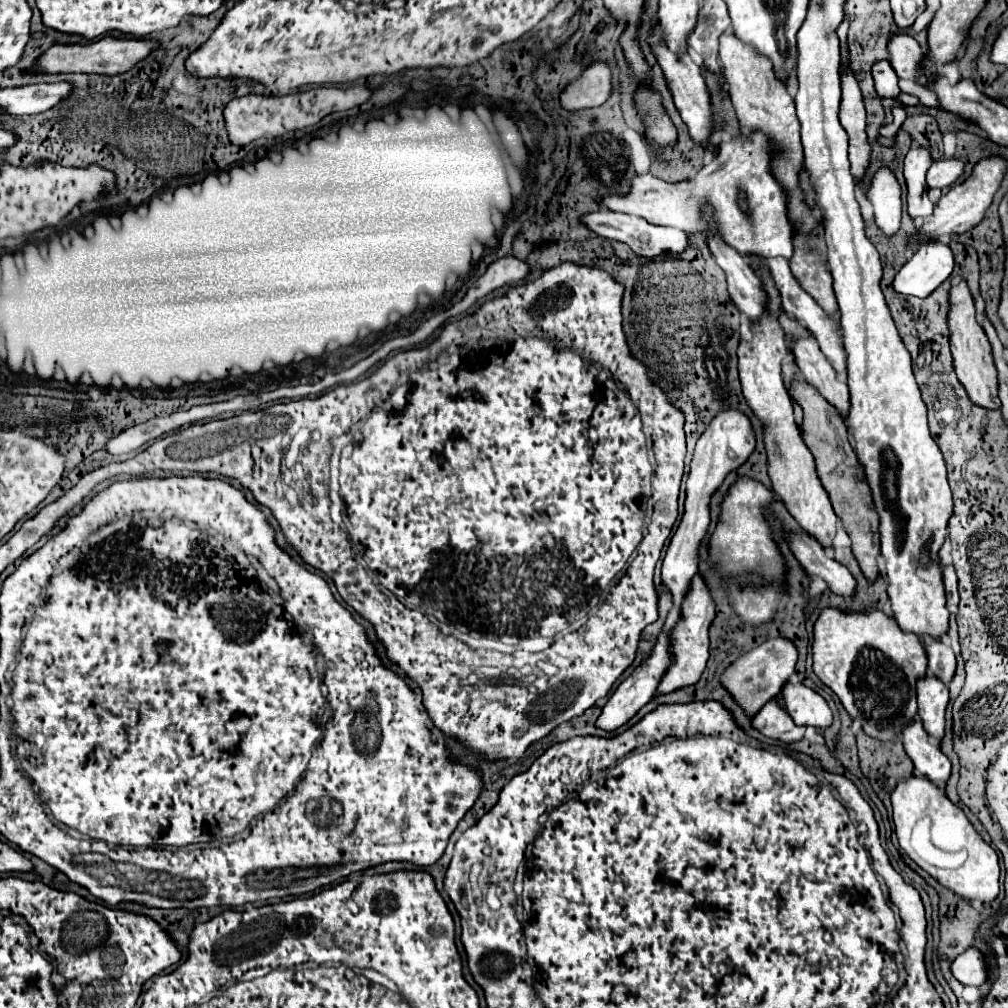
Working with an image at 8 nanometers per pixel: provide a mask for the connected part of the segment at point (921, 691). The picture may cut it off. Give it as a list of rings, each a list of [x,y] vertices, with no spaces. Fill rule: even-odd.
[[[924,675],[916,685],[918,693],[918,715],[924,723],[928,735],[938,741],[944,737],[944,711],[948,705],[948,687],[942,685],[936,677]]]

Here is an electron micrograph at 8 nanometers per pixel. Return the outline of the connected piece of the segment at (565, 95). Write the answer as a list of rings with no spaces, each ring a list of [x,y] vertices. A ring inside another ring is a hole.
[[[606,61],[590,63],[578,79],[568,83],[560,93],[560,105],[566,111],[602,105],[612,93],[612,71]]]

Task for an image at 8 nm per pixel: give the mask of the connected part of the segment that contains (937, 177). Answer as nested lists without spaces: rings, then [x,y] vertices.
[[[948,159],[948,161],[938,161],[930,167],[926,181],[928,187],[948,187],[958,181],[958,177],[964,171],[964,161],[960,159]]]

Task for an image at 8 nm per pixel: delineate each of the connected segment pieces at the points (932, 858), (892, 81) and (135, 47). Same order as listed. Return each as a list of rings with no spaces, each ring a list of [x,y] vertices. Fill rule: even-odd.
[[[918,775],[898,781],[894,791],[890,793],[890,801],[894,809],[892,819],[896,825],[900,847],[910,855],[912,861],[916,861],[944,887],[952,889],[960,897],[966,897],[968,901],[990,903],[992,899],[996,899],[1000,891],[998,855],[978,835],[970,819],[964,815],[962,807],[954,805],[938,785]]]
[[[886,59],[884,61],[876,61],[872,65],[872,77],[874,77],[876,93],[880,97],[894,99],[900,93],[900,89],[898,89],[898,75],[894,73],[894,69],[890,67],[890,63]]]
[[[102,37],[88,45],[54,45],[40,59],[38,69],[42,73],[98,73],[98,75],[118,75],[130,71],[138,61],[150,55],[158,43],[146,39],[118,39],[118,37]]]

